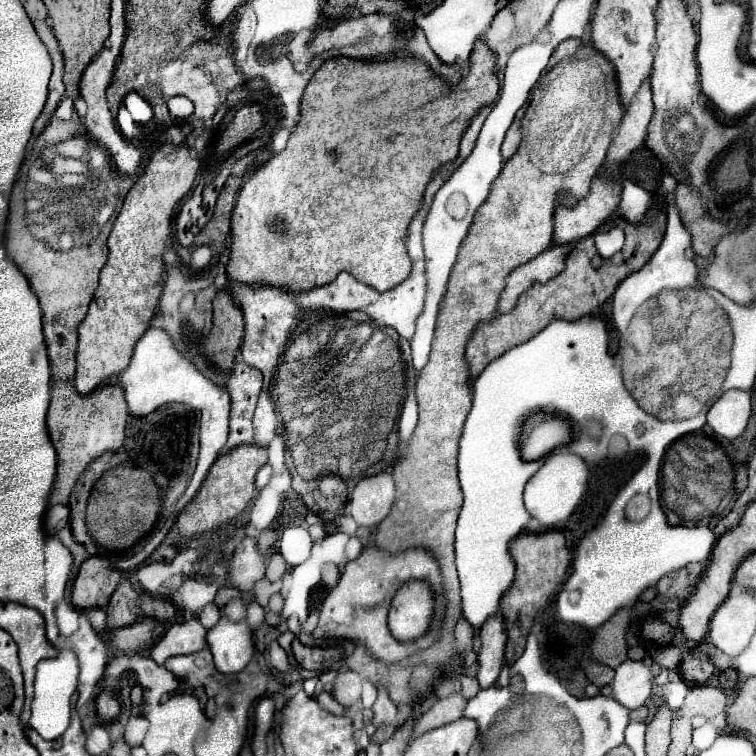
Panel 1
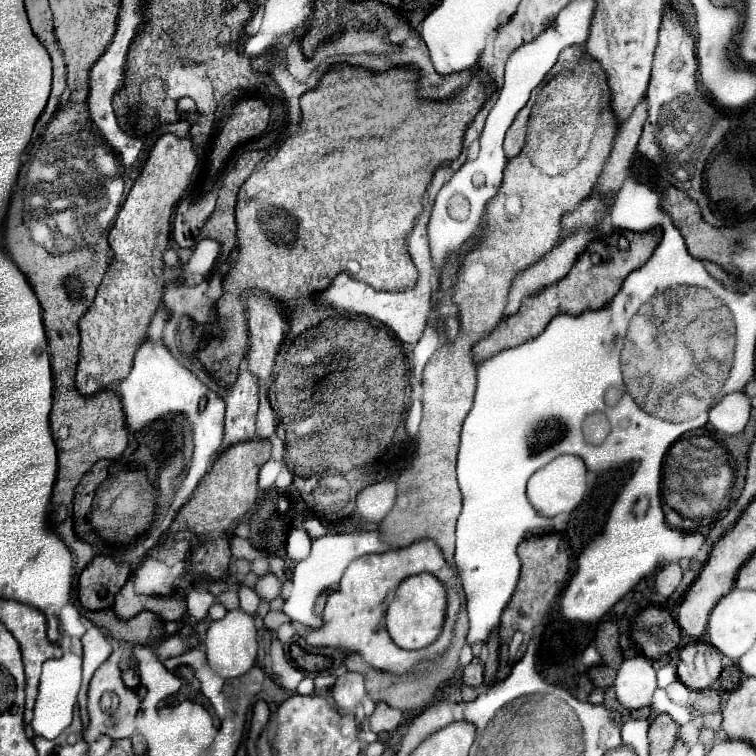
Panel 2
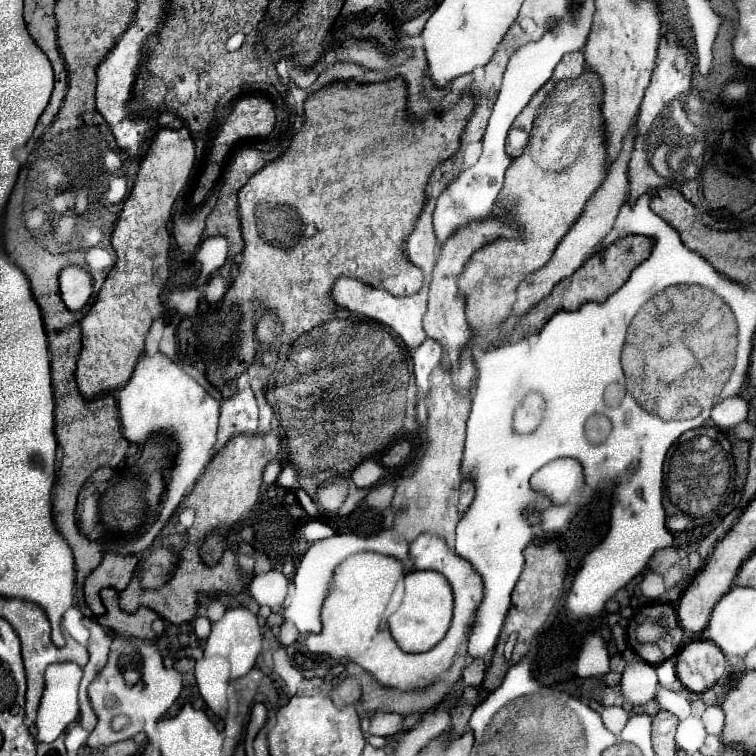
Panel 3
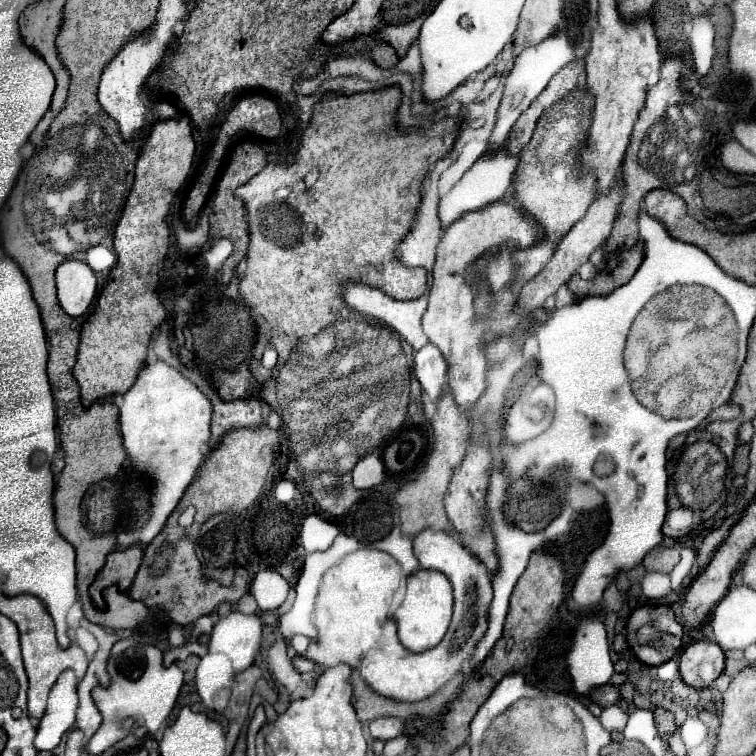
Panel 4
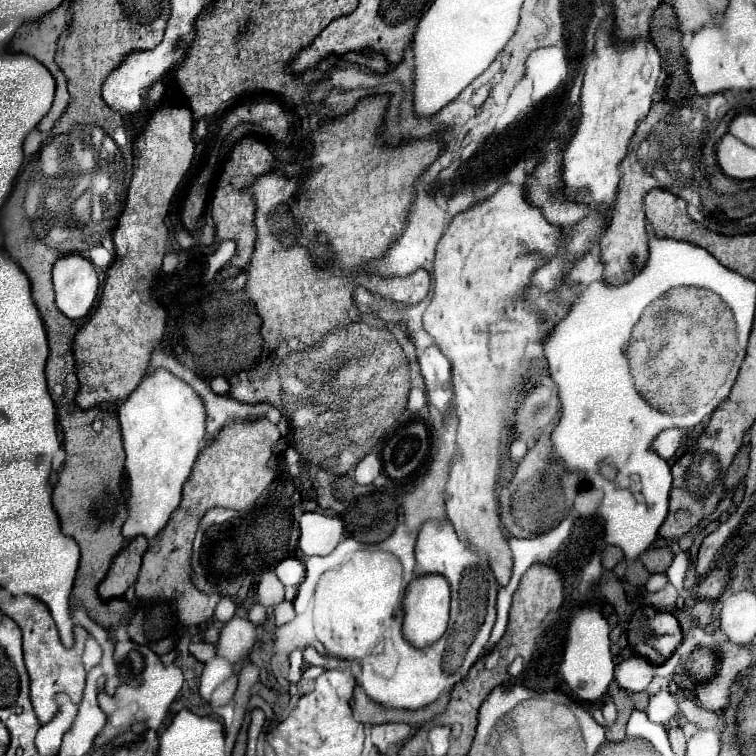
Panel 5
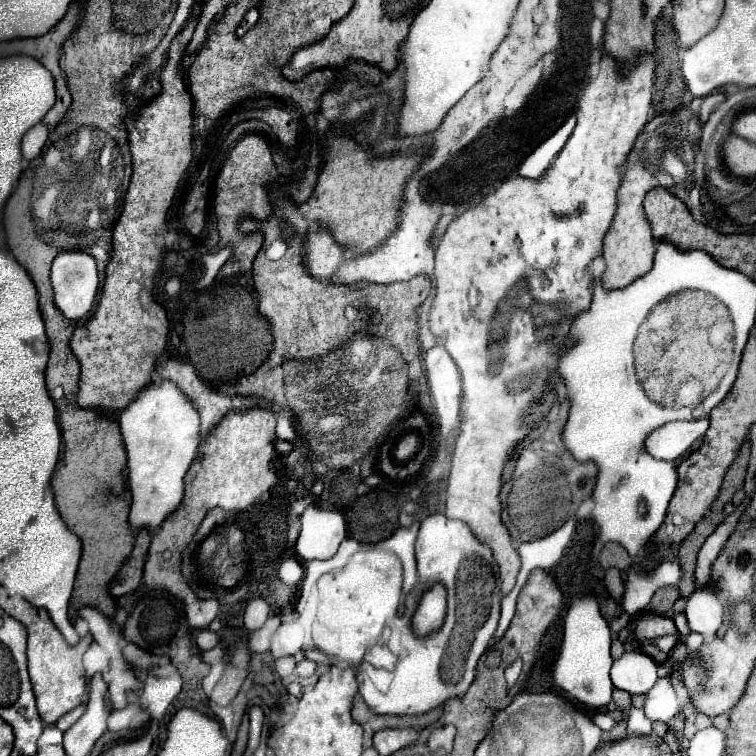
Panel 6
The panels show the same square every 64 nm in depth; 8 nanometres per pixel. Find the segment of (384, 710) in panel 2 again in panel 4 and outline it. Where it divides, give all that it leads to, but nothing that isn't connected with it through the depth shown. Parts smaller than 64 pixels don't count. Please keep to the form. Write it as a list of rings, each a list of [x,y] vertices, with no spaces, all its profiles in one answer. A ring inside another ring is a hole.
[[[378,718],[370,722],[370,734],[374,740],[388,742],[392,738],[402,736],[404,732],[404,722],[400,718]]]

